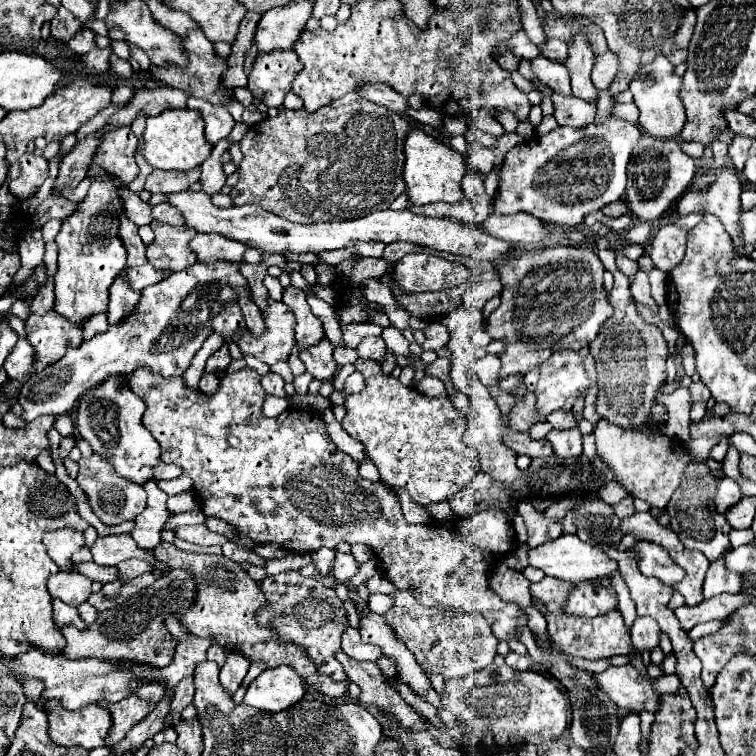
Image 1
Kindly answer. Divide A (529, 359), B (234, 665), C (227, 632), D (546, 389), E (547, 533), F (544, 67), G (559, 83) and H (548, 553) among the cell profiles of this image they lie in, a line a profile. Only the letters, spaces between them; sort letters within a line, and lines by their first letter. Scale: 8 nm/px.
A
B
C
D
E
F G
H

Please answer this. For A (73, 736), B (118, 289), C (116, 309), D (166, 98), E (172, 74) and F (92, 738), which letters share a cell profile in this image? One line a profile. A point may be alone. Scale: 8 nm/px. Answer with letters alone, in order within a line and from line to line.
A F
B C
D
E

